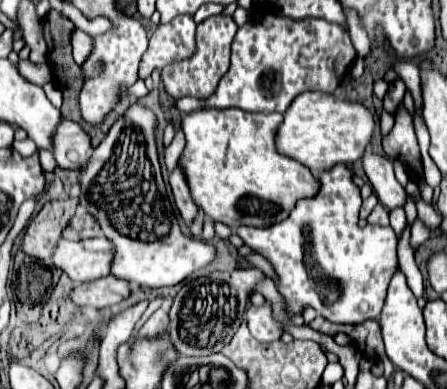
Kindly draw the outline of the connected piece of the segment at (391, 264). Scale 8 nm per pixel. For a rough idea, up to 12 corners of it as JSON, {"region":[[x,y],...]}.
{"region":[[338,163],[270,227],[238,227],[270,261],[286,319],[312,307],[332,323],[382,311],[398,271],[392,227],[358,227],[360,187]]}

